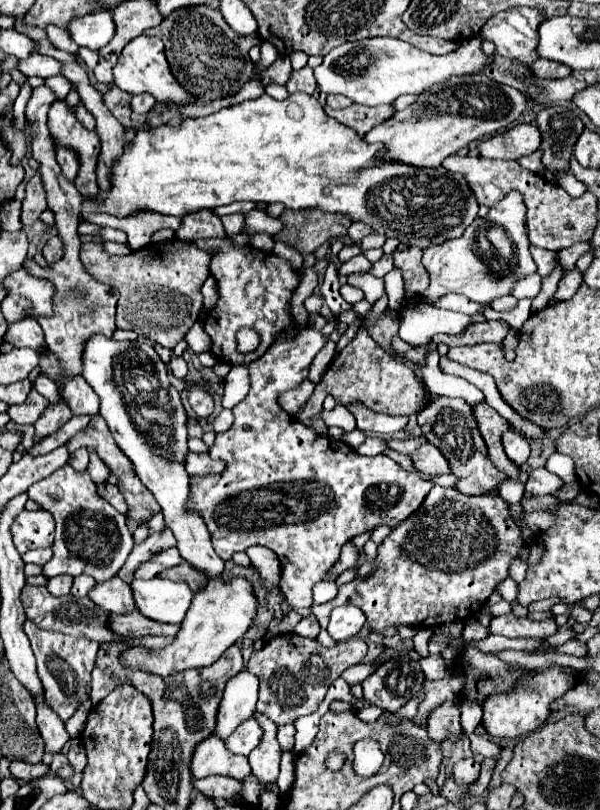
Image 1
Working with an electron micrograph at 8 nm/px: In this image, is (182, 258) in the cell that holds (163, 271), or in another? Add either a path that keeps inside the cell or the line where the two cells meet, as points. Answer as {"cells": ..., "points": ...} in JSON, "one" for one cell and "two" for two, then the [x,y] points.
{"cells":"one","points":[[174,266]]}

